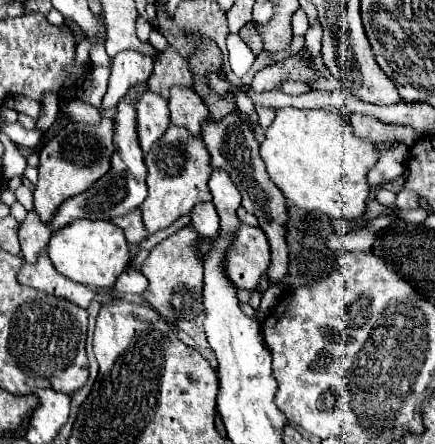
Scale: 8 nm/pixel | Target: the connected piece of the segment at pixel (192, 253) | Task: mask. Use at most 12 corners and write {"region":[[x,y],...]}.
{"region":[[185,226],[143,264],[169,324],[203,314],[199,234]]}

